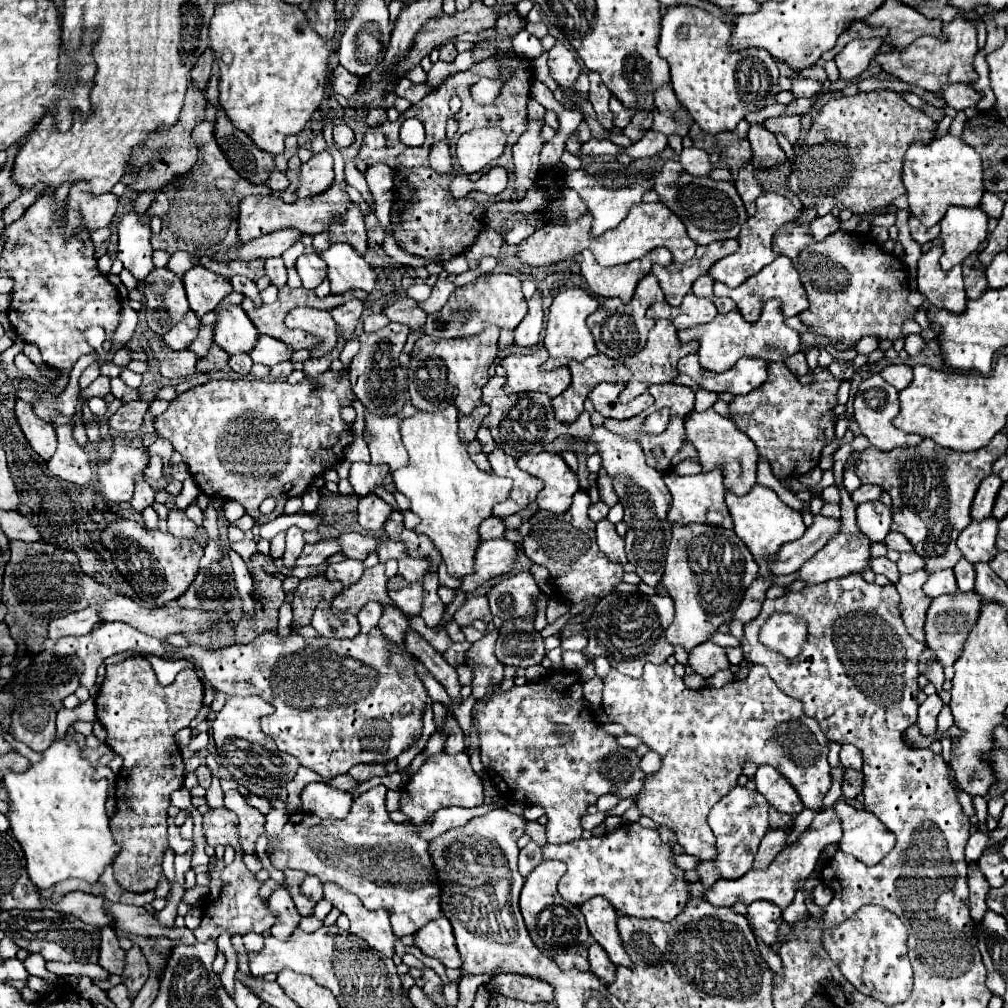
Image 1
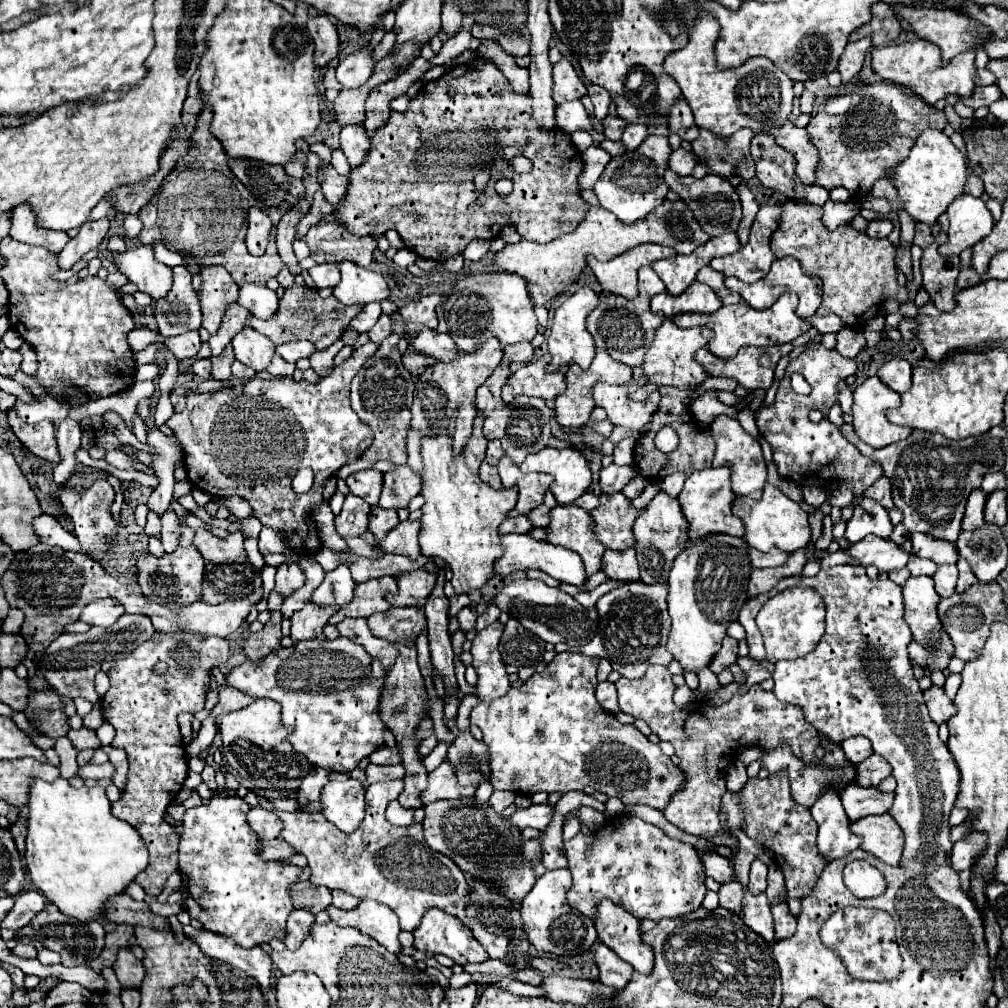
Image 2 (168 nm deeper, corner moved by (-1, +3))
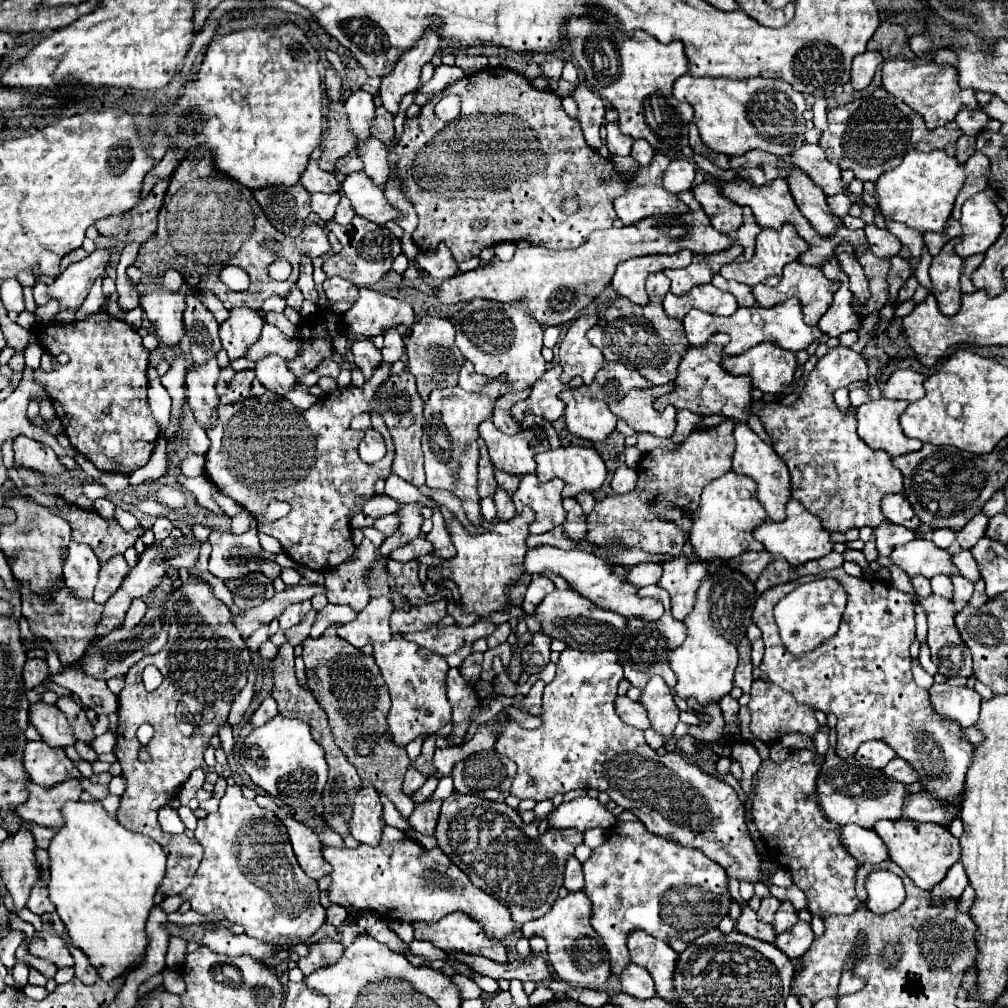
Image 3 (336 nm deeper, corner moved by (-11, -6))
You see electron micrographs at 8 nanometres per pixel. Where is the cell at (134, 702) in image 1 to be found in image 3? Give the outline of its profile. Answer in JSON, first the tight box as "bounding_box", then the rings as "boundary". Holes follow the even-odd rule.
{"bounding_box":[114,577,250,895],"boundary":[[[190,577],[182,589],[170,593],[166,611],[172,617],[166,647],[156,655],[148,655],[138,661],[126,673],[126,685],[118,695],[120,725],[116,733],[118,745],[114,755],[122,765],[126,791],[122,795],[116,819],[126,829],[144,833],[162,845],[168,865],[160,891],[166,895],[180,895],[190,885],[202,861],[202,847],[186,835],[164,833],[158,823],[158,809],[176,797],[178,789],[188,781],[194,769],[204,765],[208,741],[228,721],[230,707],[248,681],[250,651],[240,637],[240,631],[232,625],[230,609],[212,595],[210,585],[198,581],[196,577]],[[144,665],[154,665],[164,675],[162,685],[152,693],[148,693],[142,683]],[[182,715],[190,715],[194,719],[196,731],[190,737],[176,731],[178,717]],[[142,723],[150,723],[154,727],[152,741],[144,745],[150,761],[138,759],[142,743],[136,739],[136,729]]]}

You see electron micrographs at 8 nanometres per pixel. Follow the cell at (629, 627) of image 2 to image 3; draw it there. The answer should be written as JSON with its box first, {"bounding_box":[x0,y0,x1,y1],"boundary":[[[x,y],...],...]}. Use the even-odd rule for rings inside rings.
{"bounding_box":[618,585,686,689],"boundary":[[[648,585],[648,587],[642,587],[638,591],[640,597],[656,597],[662,601],[664,605],[664,615],[658,619],[658,621],[644,621],[644,619],[630,619],[628,623],[628,629],[626,629],[626,637],[622,641],[622,645],[618,647],[618,659],[620,659],[620,665],[624,667],[624,679],[628,679],[634,687],[638,689],[644,689],[646,683],[658,675],[666,681],[668,687],[674,687],[676,685],[676,675],[674,671],[670,669],[670,663],[668,663],[668,653],[672,649],[676,649],[678,645],[682,645],[682,641],[686,639],[686,629],[684,629],[684,623],[682,621],[676,621],[670,613],[670,595],[660,589],[658,585]]]}

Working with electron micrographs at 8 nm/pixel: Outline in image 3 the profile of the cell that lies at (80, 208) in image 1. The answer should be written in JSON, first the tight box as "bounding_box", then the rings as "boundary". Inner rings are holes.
{"bounding_box":[46,249,110,311],"boundary":[[[106,249],[90,253],[86,259],[72,263],[68,269],[64,269],[60,277],[52,285],[48,285],[46,295],[50,299],[56,299],[60,303],[60,309],[76,311],[84,303],[92,283],[104,273],[108,261],[110,253]]]}

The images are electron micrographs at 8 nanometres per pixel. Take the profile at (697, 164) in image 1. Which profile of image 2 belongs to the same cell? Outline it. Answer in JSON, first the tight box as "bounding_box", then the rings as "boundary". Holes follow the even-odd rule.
{"bounding_box":[670,148,696,176],"boundary":[[[678,148],[670,154],[670,170],[674,170],[680,176],[690,176],[694,166],[696,166],[696,156],[694,152],[686,152],[684,148]]]}

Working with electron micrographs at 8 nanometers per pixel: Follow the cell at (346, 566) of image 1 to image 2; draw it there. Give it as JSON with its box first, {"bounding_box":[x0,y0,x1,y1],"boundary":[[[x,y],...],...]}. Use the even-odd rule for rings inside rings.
{"bounding_box":[312,566,356,606],"boundary":[[[338,566],[336,570],[328,572],[324,576],[324,582],[314,590],[312,600],[320,606],[344,606],[352,600],[352,592],[356,588],[356,582],[348,570],[348,566]]]}

